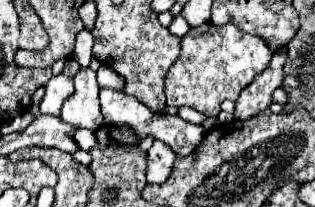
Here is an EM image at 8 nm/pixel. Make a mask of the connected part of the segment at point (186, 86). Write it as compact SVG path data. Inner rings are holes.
M202 24L190 28L180 42L180 56L164 80L168 106L190 106L202 114L216 116L224 100L236 100L240 92L264 72L272 54L270 48L256 36L234 28L234 24L214 26Z

